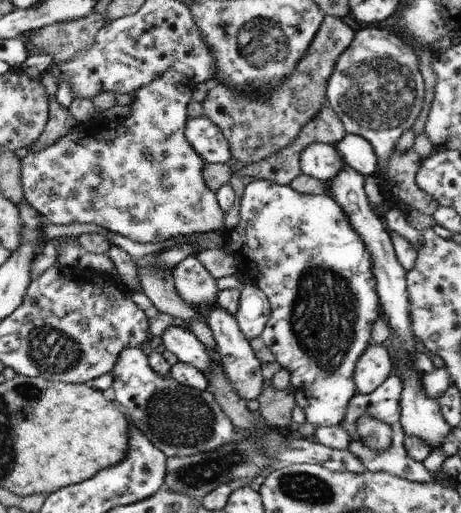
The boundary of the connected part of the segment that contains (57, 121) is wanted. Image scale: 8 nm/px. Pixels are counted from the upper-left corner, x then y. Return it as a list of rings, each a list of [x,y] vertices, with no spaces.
[[[49,100],[48,120],[43,133],[37,138],[37,141],[31,146],[30,150],[40,150],[48,145],[54,144],[55,140],[62,138],[75,129],[79,122],[71,115],[68,108],[61,105],[51,105]]]

